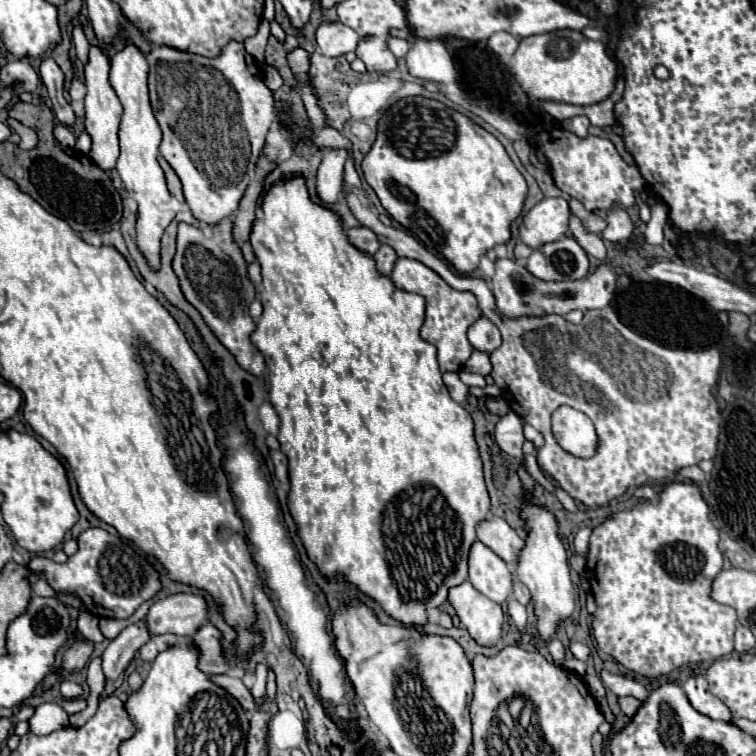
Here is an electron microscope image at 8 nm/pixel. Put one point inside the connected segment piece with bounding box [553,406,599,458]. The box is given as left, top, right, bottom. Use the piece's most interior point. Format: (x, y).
(567, 421)

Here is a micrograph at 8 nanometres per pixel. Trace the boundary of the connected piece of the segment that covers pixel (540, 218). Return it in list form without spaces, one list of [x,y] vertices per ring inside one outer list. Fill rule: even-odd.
[[[543,198],[525,214],[519,228],[521,240],[531,248],[555,242],[567,232],[569,216],[571,210],[565,198]]]

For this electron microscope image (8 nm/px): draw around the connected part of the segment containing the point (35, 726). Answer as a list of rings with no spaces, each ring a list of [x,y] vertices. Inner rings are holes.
[[[45,702],[37,706],[33,718],[29,720],[33,734],[51,734],[57,728],[69,726],[69,714],[55,702]]]

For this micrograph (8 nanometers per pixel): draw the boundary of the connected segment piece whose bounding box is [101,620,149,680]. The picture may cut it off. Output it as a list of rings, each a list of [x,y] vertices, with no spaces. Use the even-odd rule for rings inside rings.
[[[145,620],[127,626],[117,638],[109,642],[103,652],[103,674],[107,680],[117,680],[123,670],[133,660],[135,652],[149,640],[149,630],[145,630]]]

